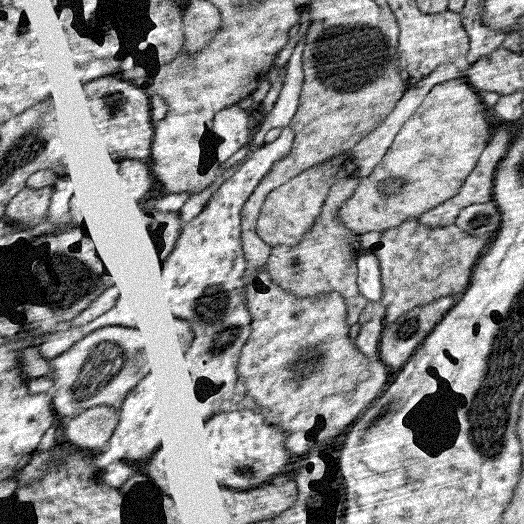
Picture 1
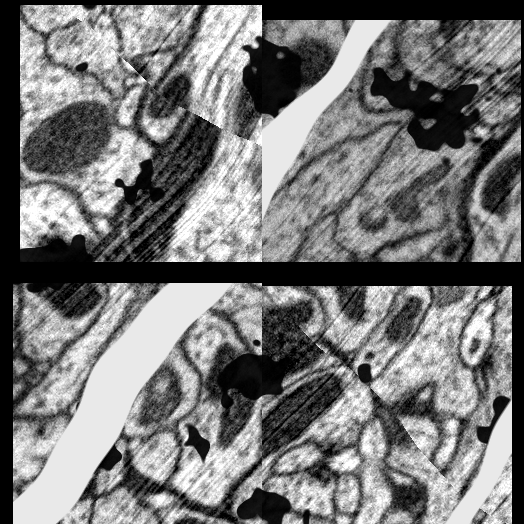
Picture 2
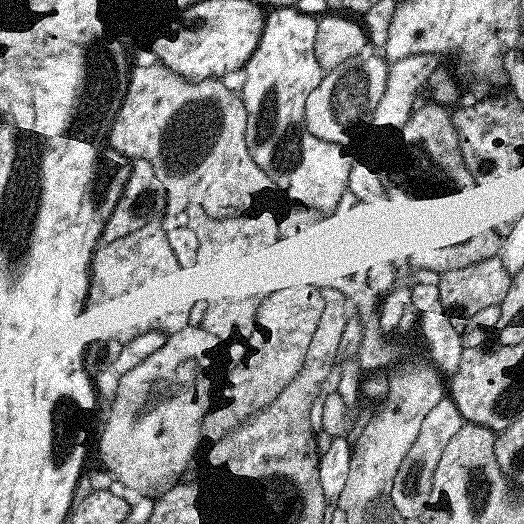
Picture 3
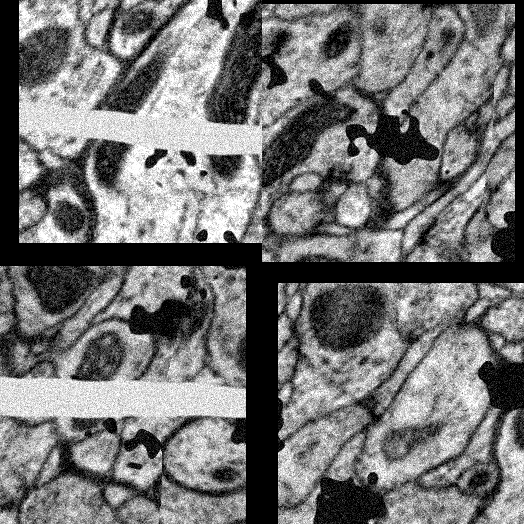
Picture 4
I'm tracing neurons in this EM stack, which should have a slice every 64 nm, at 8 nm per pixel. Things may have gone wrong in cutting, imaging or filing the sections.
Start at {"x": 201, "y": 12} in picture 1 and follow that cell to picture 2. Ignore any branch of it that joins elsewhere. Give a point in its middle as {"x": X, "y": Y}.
{"x": 405, "y": 315}

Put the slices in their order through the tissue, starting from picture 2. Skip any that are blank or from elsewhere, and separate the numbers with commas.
2, 3, 4, 1

